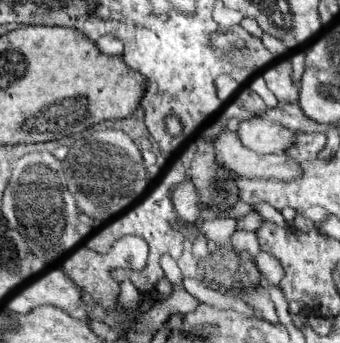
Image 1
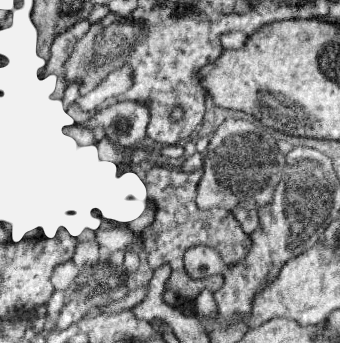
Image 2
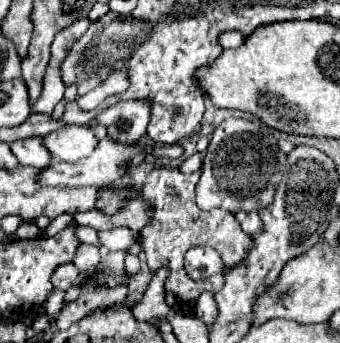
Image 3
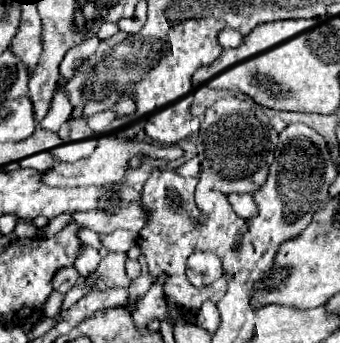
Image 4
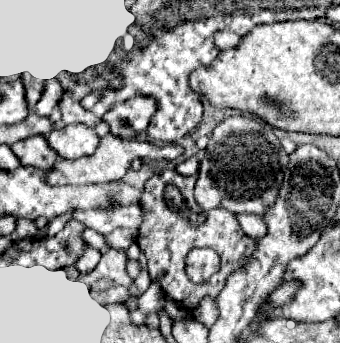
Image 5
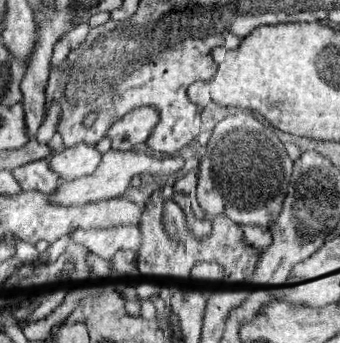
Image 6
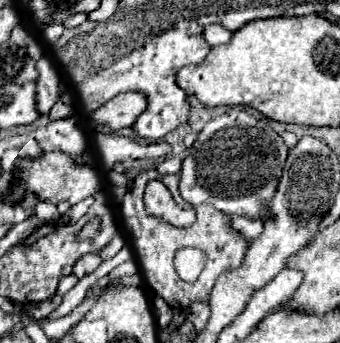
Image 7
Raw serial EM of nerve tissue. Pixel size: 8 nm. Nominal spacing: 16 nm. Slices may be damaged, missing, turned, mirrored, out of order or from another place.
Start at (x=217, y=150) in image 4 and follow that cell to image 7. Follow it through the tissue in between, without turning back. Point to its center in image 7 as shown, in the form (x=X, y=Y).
(x=241, y=164)

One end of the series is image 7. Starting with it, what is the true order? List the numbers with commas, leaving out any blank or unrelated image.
7, 6, 5, 4, 3, 2, 1

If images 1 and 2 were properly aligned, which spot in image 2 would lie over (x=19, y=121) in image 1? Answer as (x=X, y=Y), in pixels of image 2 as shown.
(x=323, y=118)

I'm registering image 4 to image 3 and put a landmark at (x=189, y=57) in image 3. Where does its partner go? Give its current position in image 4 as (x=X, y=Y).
(x=190, y=57)

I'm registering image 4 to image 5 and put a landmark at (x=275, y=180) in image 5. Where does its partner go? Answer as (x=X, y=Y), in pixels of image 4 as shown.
(x=266, y=160)

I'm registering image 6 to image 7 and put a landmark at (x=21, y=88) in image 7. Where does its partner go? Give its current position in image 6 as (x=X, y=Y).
(x=8, y=110)

